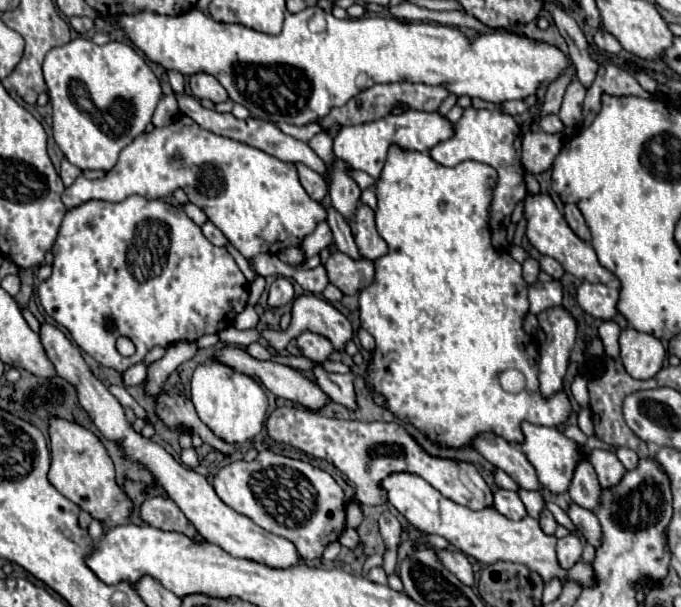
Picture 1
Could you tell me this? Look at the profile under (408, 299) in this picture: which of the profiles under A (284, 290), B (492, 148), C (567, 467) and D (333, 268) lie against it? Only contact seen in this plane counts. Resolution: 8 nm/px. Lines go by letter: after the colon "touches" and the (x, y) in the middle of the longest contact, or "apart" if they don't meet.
A: apart
B: touches (476, 161)
C: touches (538, 425)
D: touches (372, 280)

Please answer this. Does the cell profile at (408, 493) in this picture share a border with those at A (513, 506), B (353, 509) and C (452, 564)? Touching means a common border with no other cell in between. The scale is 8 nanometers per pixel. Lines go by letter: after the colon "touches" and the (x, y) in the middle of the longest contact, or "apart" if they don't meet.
A: touches (508, 517)
B: apart
C: touches (462, 553)

